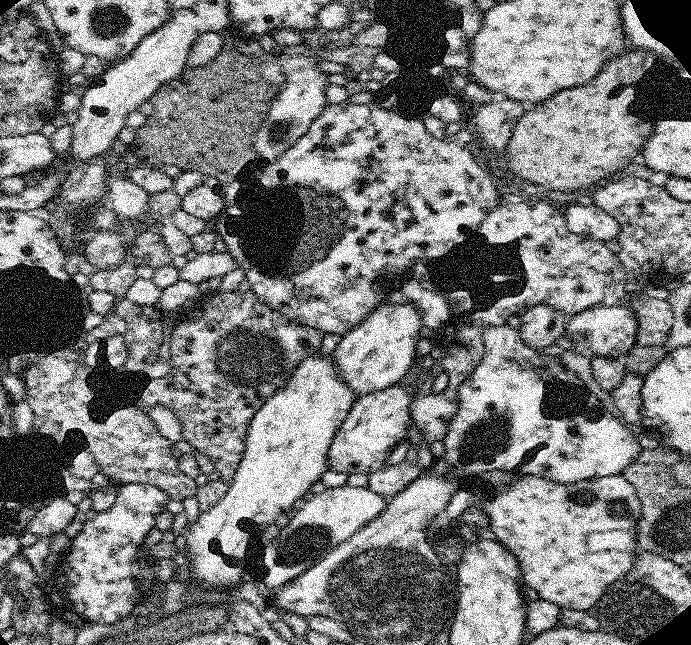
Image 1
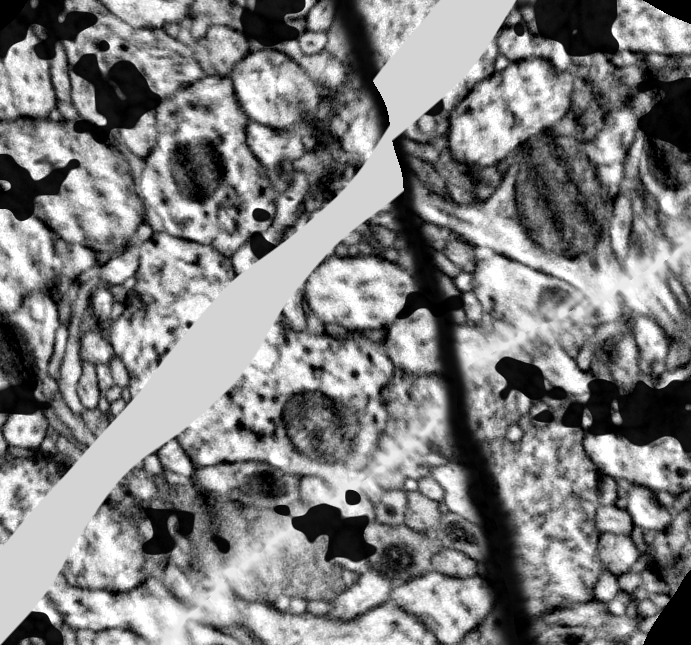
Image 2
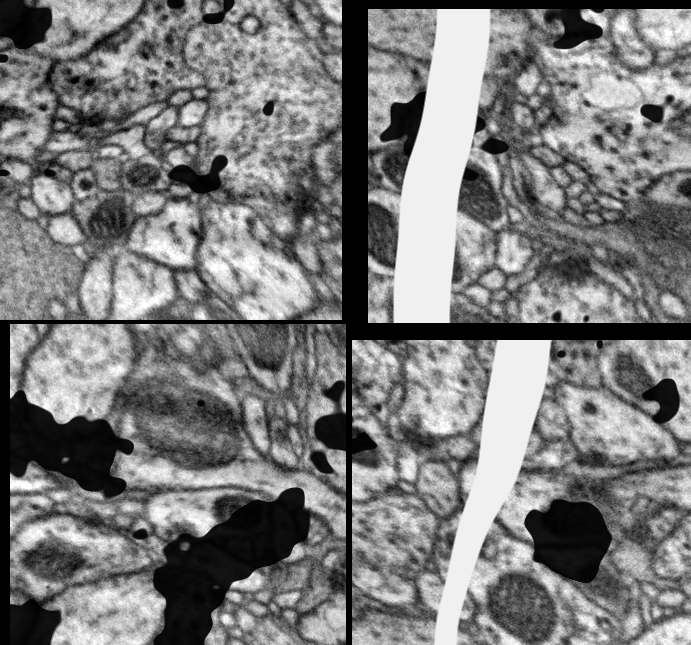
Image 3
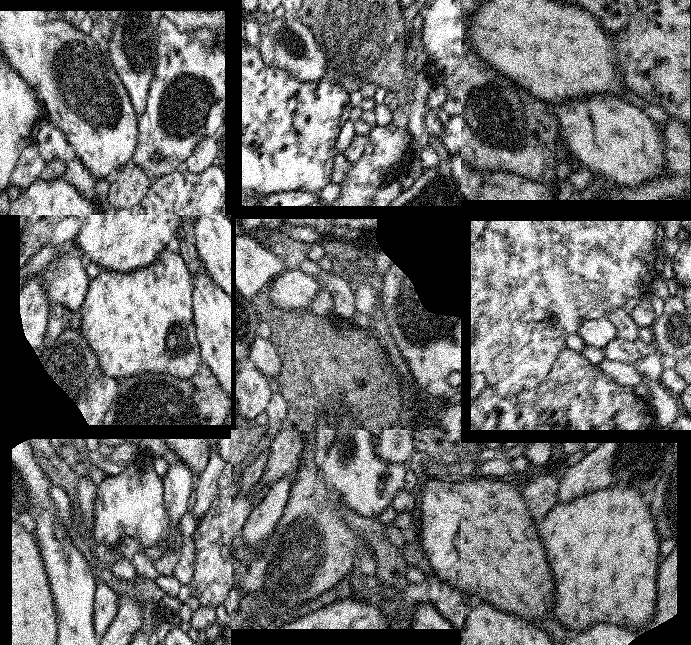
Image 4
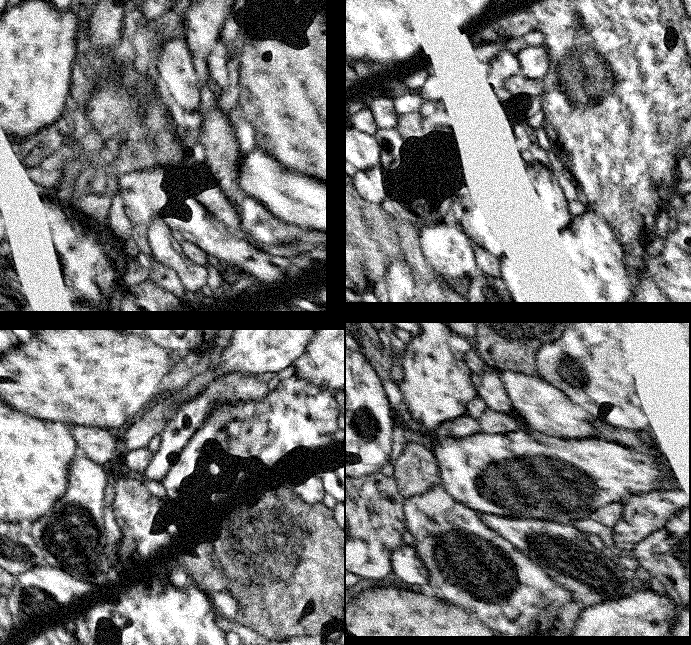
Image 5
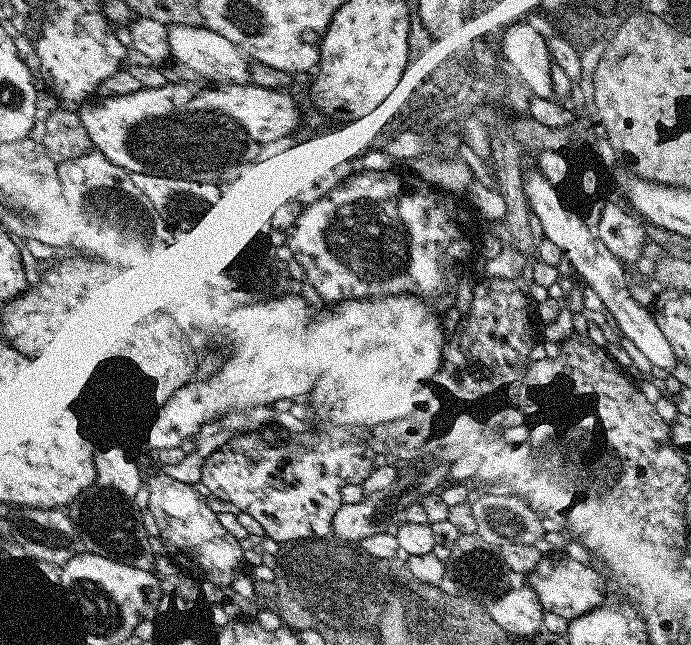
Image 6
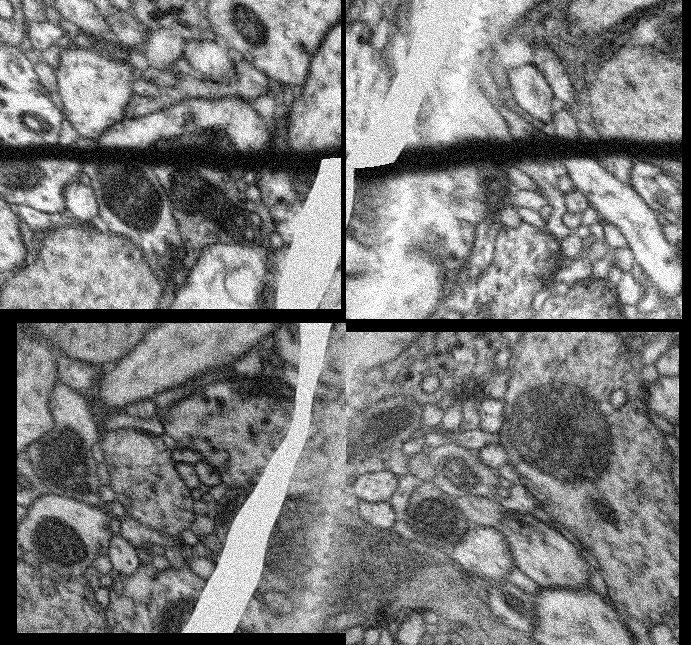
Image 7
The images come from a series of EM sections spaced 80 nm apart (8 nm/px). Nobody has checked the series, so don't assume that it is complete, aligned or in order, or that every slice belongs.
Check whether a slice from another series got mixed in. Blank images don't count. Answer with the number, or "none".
none

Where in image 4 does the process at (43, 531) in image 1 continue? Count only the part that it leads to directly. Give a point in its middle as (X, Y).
(178, 489)

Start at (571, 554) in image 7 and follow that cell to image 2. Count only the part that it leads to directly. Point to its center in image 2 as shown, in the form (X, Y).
(452, 605)

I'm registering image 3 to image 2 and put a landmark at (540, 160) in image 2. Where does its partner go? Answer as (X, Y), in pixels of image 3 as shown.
(146, 402)

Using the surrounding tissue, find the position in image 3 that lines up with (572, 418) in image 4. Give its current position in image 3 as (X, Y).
(135, 64)

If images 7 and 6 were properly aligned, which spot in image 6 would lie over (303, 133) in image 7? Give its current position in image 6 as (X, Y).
(317, 104)

